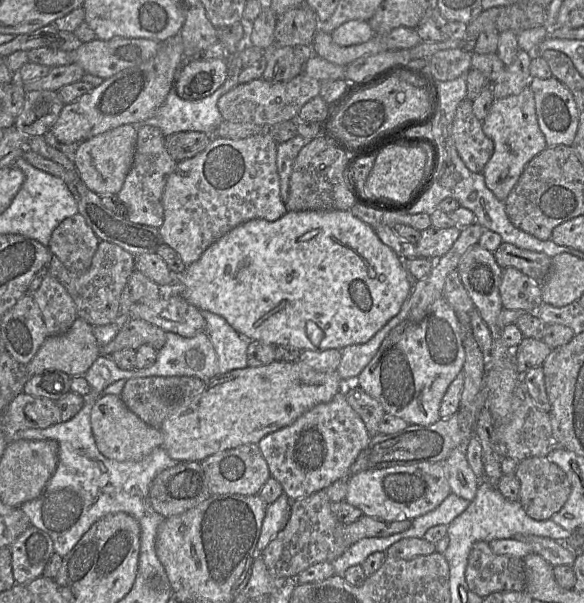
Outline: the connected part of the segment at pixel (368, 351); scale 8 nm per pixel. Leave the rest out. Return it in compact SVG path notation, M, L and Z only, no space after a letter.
M405 300L400 312L391 318L368 342L350 345L341 350L341 360L337 369L344 388L355 381L362 370L372 360L388 333L401 322L409 319L410 300Z

